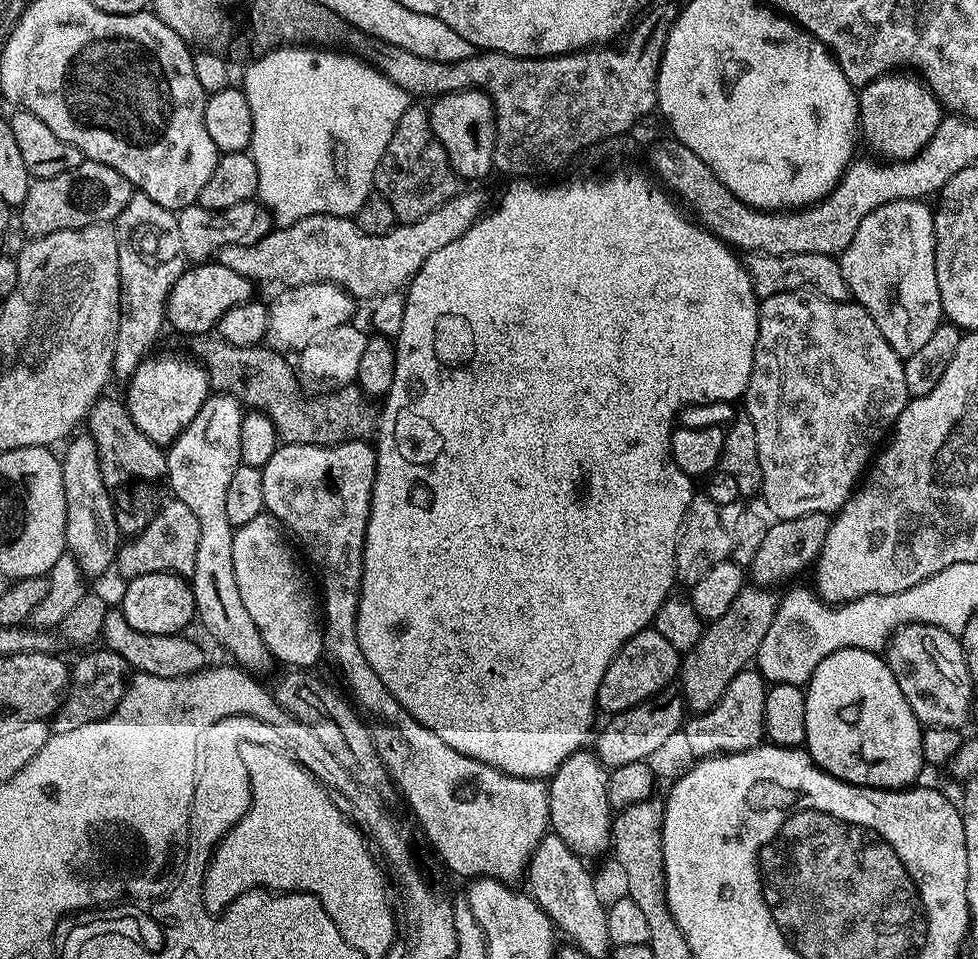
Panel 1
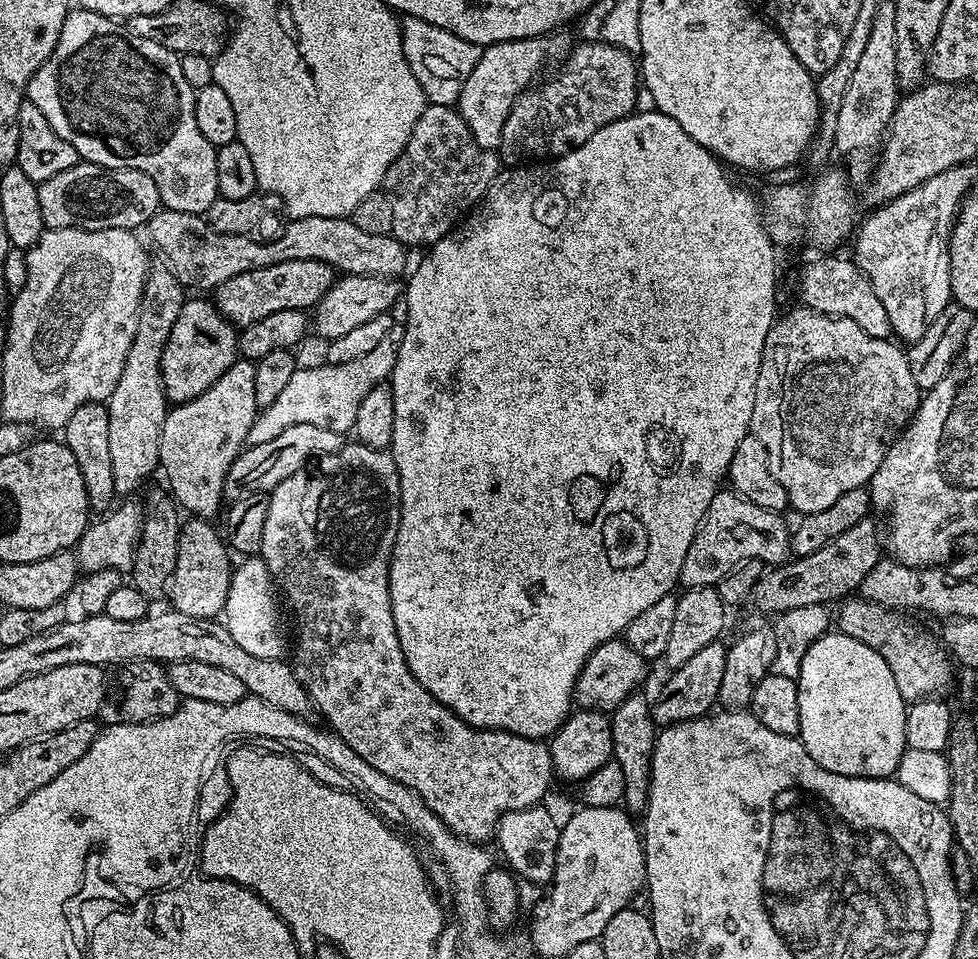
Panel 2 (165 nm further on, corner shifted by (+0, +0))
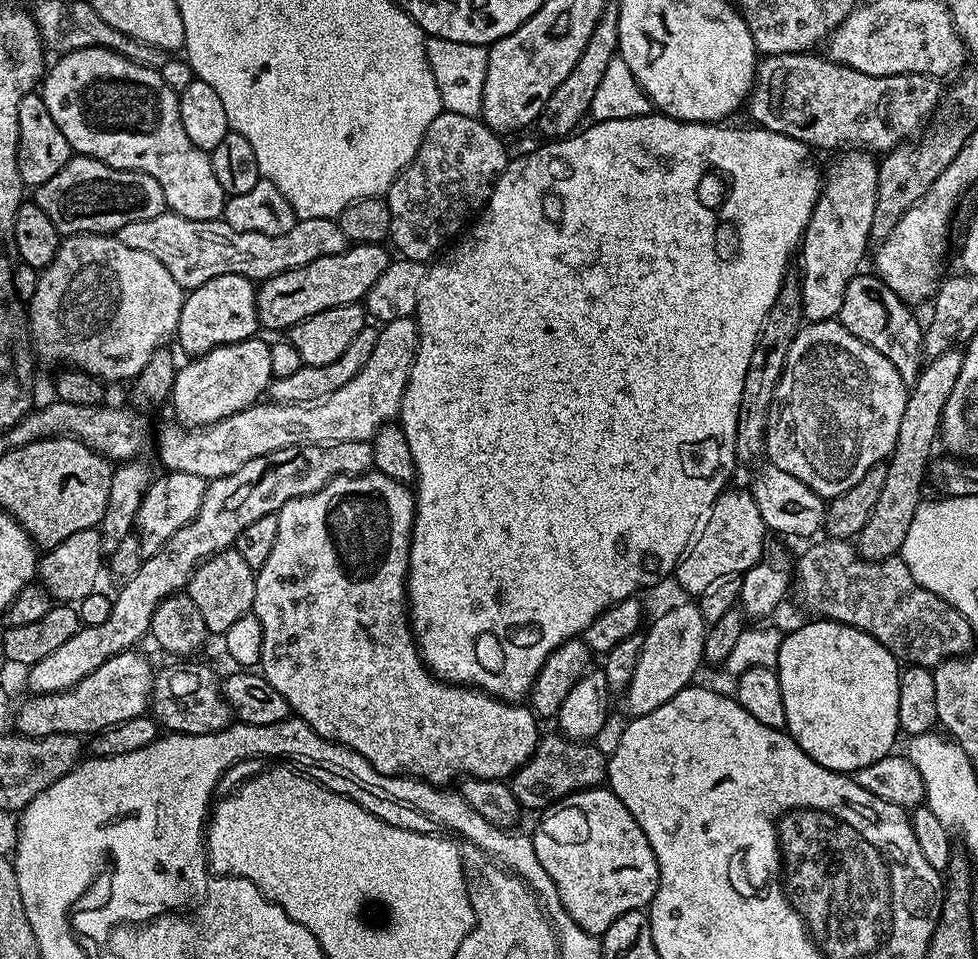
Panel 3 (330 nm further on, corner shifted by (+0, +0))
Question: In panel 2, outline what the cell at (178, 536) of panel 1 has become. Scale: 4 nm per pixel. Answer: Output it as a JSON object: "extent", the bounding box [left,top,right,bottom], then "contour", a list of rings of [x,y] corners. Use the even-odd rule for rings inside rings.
{"extent":[166,518,234,619],"contour":[[[204,518],[183,521],[178,558],[166,589],[171,611],[190,614],[190,618],[217,619],[226,606],[226,594],[230,594],[234,560],[225,537],[221,533],[219,536],[212,524]]]}

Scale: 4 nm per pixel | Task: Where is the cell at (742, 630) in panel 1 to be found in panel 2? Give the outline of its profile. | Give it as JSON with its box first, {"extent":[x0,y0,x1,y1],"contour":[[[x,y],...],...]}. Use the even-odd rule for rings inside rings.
{"extent":[750,518,882,614],"contour":[[[869,518],[850,526],[850,530],[838,534],[838,538],[826,542],[826,546],[822,546],[822,550],[814,550],[814,554],[796,556],[771,570],[765,571],[762,579],[754,586],[750,604],[753,604],[760,612],[779,614],[798,610],[798,606],[814,606],[815,604],[828,606],[831,605],[831,600],[840,602],[851,597],[859,589],[866,574],[870,574],[870,570],[874,570],[874,566],[882,559],[882,528],[881,525],[879,528],[874,520]]]}

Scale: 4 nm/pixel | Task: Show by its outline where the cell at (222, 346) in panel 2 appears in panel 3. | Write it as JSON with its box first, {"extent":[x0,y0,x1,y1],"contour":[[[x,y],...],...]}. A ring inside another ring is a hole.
{"extent":[175,274,260,358],"contour":[[[218,274],[218,278],[210,278],[210,282],[191,289],[185,295],[176,327],[175,339],[180,340],[181,350],[195,358],[223,344],[253,339],[260,328],[256,289],[257,285],[242,274]]]}

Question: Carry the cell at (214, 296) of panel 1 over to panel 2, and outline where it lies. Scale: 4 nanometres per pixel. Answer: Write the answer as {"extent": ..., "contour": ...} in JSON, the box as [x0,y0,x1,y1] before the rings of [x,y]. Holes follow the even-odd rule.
{"extent":[214,260,334,329],"contour":[[[291,260],[278,262],[258,270],[250,270],[246,274],[238,274],[222,282],[214,290],[216,311],[237,329],[250,326],[254,322],[262,322],[262,318],[270,318],[270,314],[278,314],[278,310],[312,310],[330,290],[334,279],[334,269],[326,262],[317,260]]]}

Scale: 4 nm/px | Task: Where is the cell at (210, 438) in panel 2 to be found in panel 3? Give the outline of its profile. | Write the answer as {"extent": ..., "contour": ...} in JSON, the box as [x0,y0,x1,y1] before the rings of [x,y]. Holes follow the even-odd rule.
{"extent":[170,339,274,428],"contour":[[[260,339],[223,344],[189,359],[189,364],[181,363],[176,369],[170,397],[170,405],[176,411],[175,419],[186,428],[205,428],[257,403],[263,397],[260,395],[269,391],[274,379],[270,370],[272,344]]]}

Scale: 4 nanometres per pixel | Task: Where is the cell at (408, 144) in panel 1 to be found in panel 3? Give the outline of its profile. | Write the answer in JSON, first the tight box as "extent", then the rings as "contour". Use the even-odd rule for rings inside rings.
{"extent":[386,110,510,261],"contour":[[[441,110],[438,118],[430,122],[414,158],[397,174],[386,193],[392,231],[390,244],[400,251],[397,253],[403,259],[431,261],[488,203],[496,179],[504,173],[510,159],[510,153],[500,140],[503,139],[487,128],[483,119],[474,116]]]}

